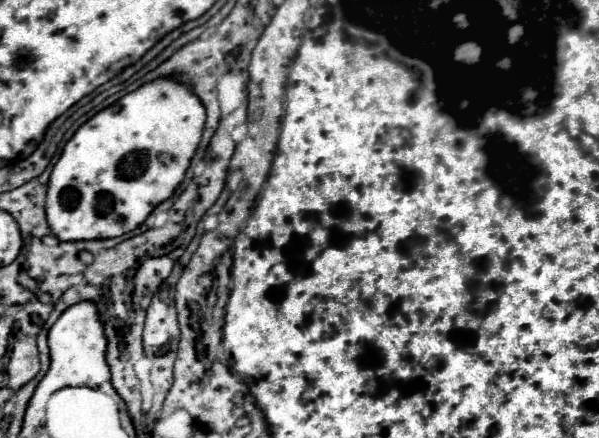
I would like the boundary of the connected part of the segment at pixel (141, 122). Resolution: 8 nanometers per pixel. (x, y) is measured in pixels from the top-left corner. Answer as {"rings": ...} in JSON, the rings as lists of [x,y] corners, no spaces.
{"rings":[[[176,81],[146,83],[134,93],[124,95],[116,107],[106,107],[96,113],[66,143],[60,161],[52,169],[46,197],[46,217],[52,233],[60,241],[84,241],[120,237],[122,233],[134,231],[184,179],[190,159],[200,143],[204,121],[204,105],[200,105],[184,85],[176,85]]]}

